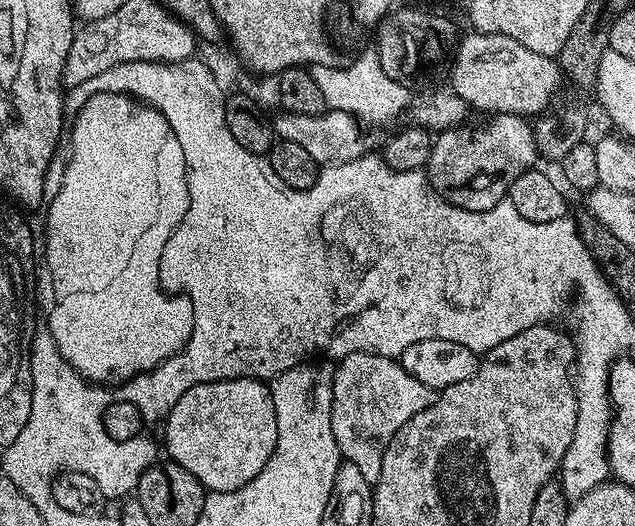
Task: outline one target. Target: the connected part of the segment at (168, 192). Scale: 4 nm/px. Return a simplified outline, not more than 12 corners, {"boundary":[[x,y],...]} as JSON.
{"boundary":[[100,93],[45,217],[47,324],[90,383],[187,343],[189,211],[152,105]]}

